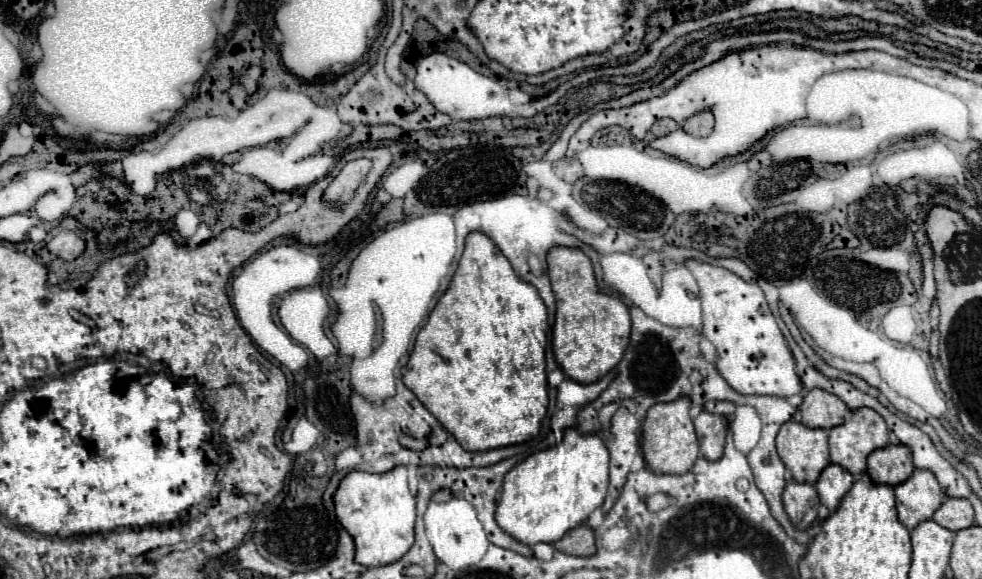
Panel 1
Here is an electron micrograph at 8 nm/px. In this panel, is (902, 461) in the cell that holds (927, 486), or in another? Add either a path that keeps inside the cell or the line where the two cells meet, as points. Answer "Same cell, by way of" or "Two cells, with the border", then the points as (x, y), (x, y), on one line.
Two cells, with the border (893, 486), (899, 485), (900, 483), (906, 481), (906, 479), (908, 479), (908, 477), (910, 477), (910, 475), (914, 472), (915, 468)

